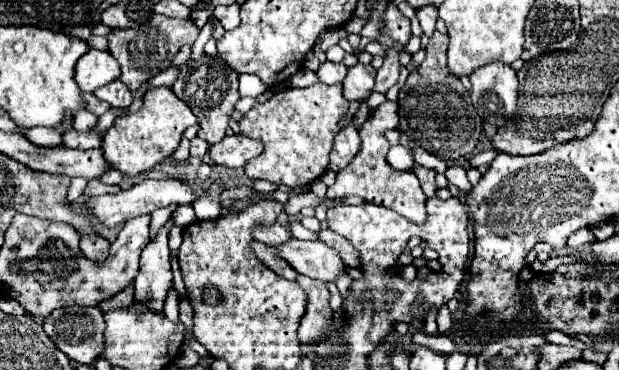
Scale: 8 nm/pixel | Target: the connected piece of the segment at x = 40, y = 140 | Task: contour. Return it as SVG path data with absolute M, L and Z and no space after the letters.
M61 126L61 130L49 130L49 128L31 128L29 132L23 130L23 136L27 136L33 144L37 146L59 146L63 134L69 130L71 126Z

